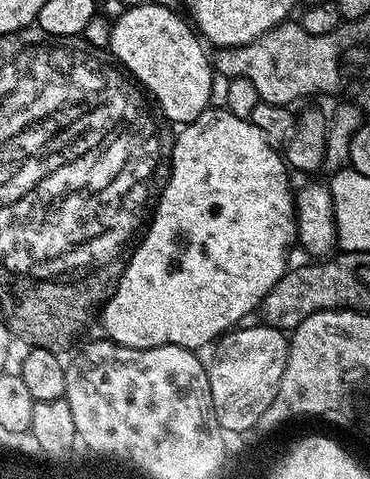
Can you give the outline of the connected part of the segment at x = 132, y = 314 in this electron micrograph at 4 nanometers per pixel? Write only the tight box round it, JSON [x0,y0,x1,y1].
[100,108,298,352]

